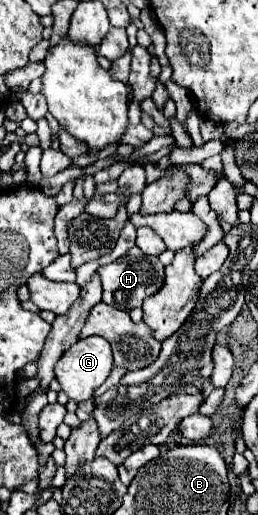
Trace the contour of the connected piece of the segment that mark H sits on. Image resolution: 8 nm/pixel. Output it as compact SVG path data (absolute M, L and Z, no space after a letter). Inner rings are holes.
M136 246L132 250L128 250L128 254L124 254L116 262L98 266L96 274L100 276L102 286L104 286L102 302L106 302L106 304L110 304L114 308L122 308L122 310L132 310L132 308L140 306L144 302L144 298L158 292L162 282L164 282L164 266L158 260L158 256L146 256Z

